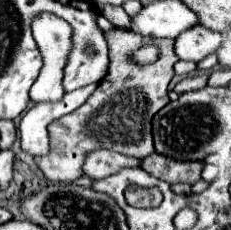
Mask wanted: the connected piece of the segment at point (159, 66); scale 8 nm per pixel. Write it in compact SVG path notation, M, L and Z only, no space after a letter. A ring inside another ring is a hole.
M112 30L110 36L106 36L110 48L110 70L88 102L62 120L50 124L50 154L36 158L36 164L46 180L74 182L82 176L86 154L94 150L106 148L134 158L146 158L154 152L152 116L170 102L168 84L174 76L172 68L178 60L174 54L174 40L152 40L146 36L126 34L128 32L124 30ZM146 44L154 44L160 50L160 56L156 62L140 66L132 60L132 54Z

